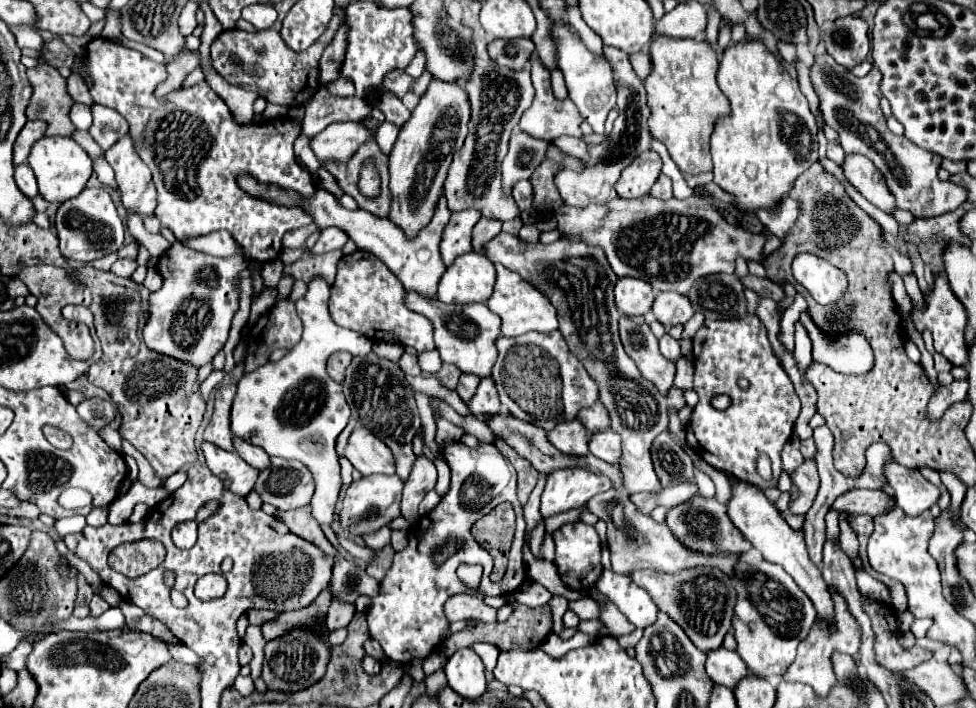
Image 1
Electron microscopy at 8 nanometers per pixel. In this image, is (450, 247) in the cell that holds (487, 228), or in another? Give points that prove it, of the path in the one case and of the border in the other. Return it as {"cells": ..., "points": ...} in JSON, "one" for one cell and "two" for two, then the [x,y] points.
{"cells":"two","points":[[473,250],[472,230],[473,227],[477,224],[477,221],[479,221],[479,219],[481,219],[482,216]]}

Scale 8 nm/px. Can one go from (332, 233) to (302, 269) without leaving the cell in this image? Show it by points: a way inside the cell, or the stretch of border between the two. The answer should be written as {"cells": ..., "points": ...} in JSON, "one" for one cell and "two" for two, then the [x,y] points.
{"cells":"two","points":[[311,250],[313,253],[316,254],[328,253],[329,251],[334,250],[343,250]]}

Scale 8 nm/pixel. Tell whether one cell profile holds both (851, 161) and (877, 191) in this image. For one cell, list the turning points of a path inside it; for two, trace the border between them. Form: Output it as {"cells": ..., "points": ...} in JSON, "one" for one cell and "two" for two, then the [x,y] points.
{"cells":"one","points":[[873,191]]}

